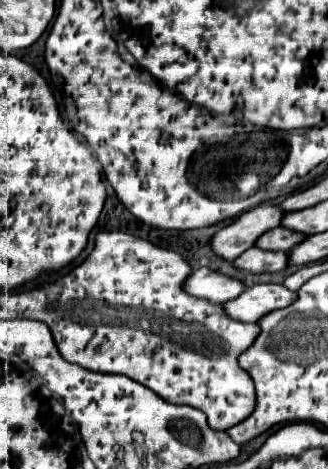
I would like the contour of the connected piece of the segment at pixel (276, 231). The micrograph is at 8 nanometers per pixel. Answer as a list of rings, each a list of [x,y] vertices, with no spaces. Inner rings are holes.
[[[273,228],[267,230],[265,234],[261,234],[255,242],[257,248],[261,250],[273,250],[273,252],[289,252],[297,242],[301,242],[305,236],[297,234],[293,230],[285,230],[285,228]]]

